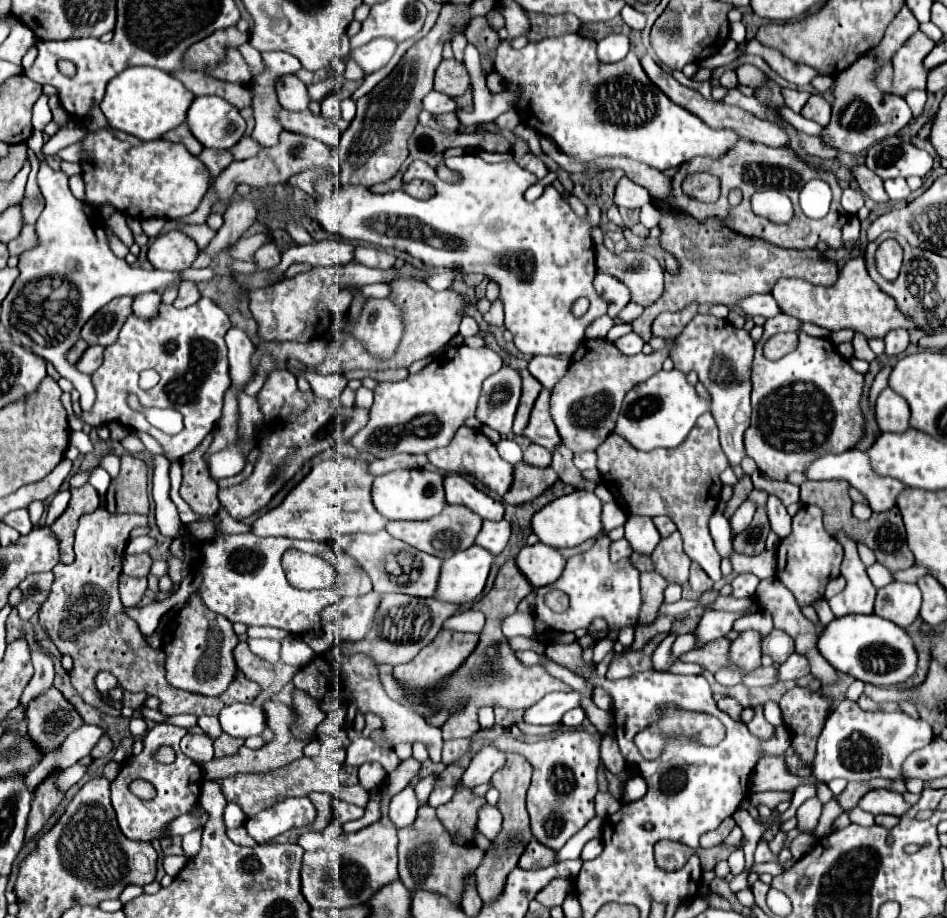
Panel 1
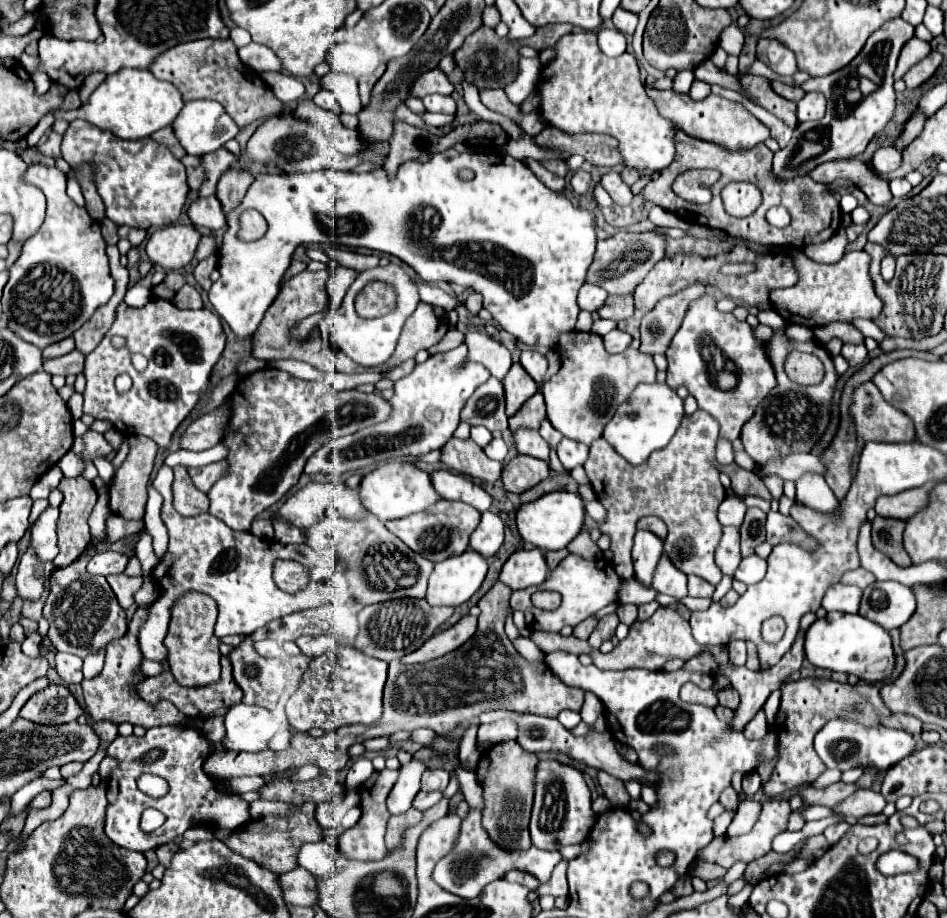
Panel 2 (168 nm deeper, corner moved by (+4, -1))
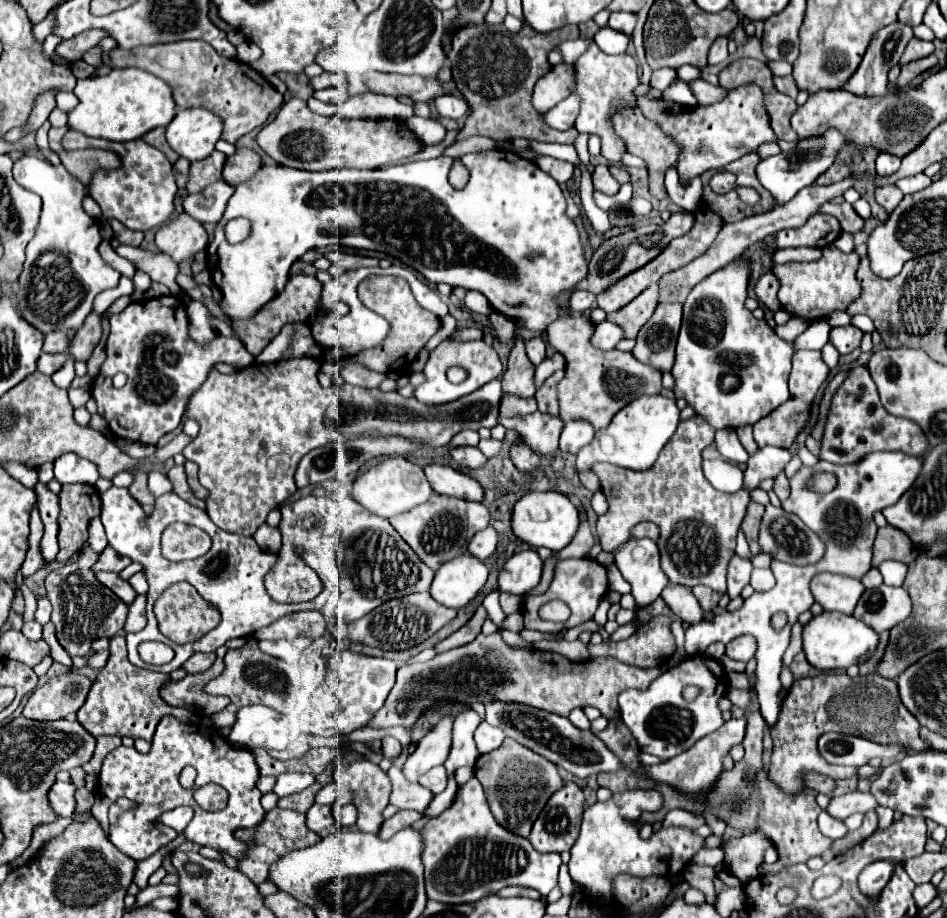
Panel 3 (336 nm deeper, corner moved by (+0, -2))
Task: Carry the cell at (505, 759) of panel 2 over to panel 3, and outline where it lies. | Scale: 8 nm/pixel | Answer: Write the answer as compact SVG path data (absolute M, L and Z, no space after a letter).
M505 738L497 750L481 754L475 764L475 776L485 790L487 802L497 822L509 832L515 832L525 838L529 836L533 822L537 820L547 800L563 786L563 780L553 762L535 754L513 738Z

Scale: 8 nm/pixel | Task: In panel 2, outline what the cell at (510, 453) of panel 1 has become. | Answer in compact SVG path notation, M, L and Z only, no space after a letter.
M493 439L487 447L485 447L485 453L491 457L491 459L497 459L497 461L503 461L507 457L507 445L503 439Z

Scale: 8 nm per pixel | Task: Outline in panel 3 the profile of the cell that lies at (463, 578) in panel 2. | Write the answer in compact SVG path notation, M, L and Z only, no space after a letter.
M461 554L457 560L443 564L431 584L431 596L447 608L463 608L487 582L487 566L475 556Z

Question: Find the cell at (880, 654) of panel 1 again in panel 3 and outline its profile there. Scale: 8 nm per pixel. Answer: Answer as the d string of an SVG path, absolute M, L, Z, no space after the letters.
M821 612L813 616L811 622L803 628L803 652L811 666L819 670L845 670L851 664L859 664L877 648L877 632L869 628L865 622L839 614L839 612Z

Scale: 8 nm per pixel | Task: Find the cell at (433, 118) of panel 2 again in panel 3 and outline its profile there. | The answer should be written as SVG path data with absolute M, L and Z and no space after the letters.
M363 92L351 96L345 104L337 106L337 112L341 118L399 118L407 120L413 116L413 108L407 104L401 104L393 96Z

